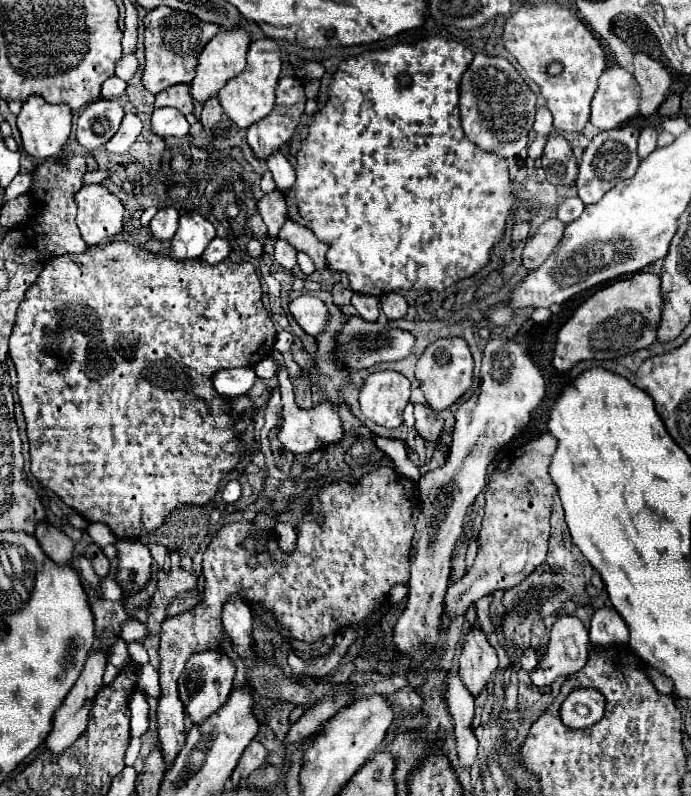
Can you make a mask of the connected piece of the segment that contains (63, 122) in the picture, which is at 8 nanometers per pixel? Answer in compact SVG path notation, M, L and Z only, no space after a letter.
M29 96L17 116L17 128L27 154L51 158L61 152L71 134L71 110L65 104L49 104L41 96Z

